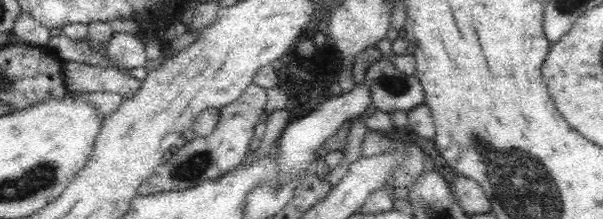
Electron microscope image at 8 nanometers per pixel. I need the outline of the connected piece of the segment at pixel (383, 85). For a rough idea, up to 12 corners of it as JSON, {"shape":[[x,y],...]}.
{"shape":[[390,56],[366,66],[371,109],[408,112],[424,102],[421,81]]}

